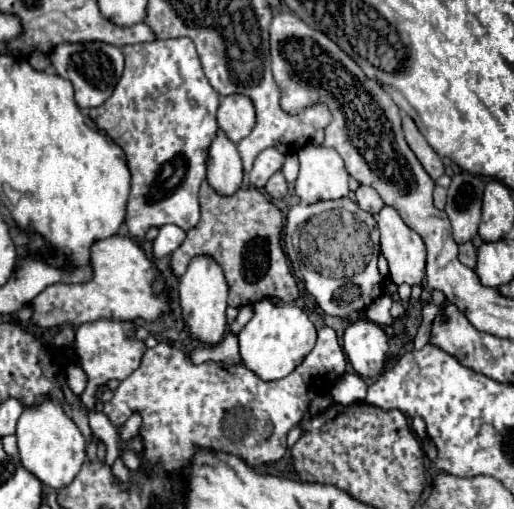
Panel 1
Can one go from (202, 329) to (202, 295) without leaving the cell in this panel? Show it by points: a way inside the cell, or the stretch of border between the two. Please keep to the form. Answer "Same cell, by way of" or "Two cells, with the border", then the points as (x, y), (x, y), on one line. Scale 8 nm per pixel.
Same cell, by way of (205, 312)

